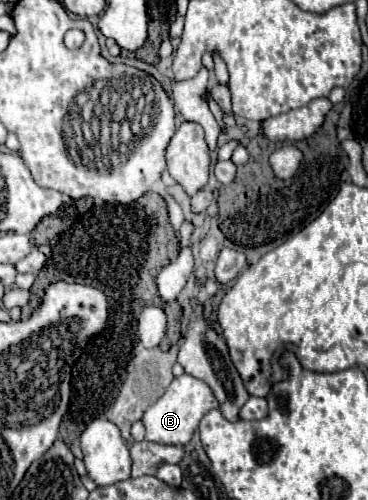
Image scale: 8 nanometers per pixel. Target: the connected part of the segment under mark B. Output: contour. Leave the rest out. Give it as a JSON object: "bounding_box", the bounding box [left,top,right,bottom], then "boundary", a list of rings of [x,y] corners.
{"bounding_box":[142,373,218,445],"boundary":[[[182,373],[180,377],[174,377],[166,393],[144,413],[142,421],[146,425],[146,439],[156,441],[162,445],[184,445],[190,441],[194,431],[198,429],[198,421],[210,411],[216,409],[218,401],[214,393],[210,391],[208,383],[202,379],[194,379],[188,373]]]}

